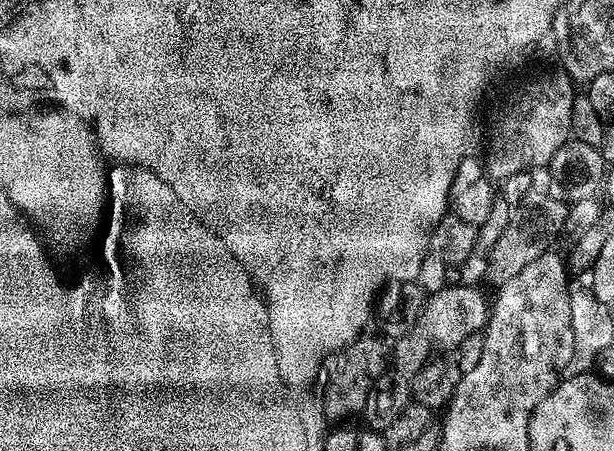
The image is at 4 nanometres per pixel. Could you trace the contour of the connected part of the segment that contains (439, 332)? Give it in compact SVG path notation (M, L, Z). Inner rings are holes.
M449 284L442 288L442 292L431 295L425 301L424 310L418 316L414 328L410 328L406 336L395 339L395 369L408 376L417 374L435 355L432 354L435 350L455 351L468 336L481 333L488 324L490 302L484 299L480 289L479 285Z

